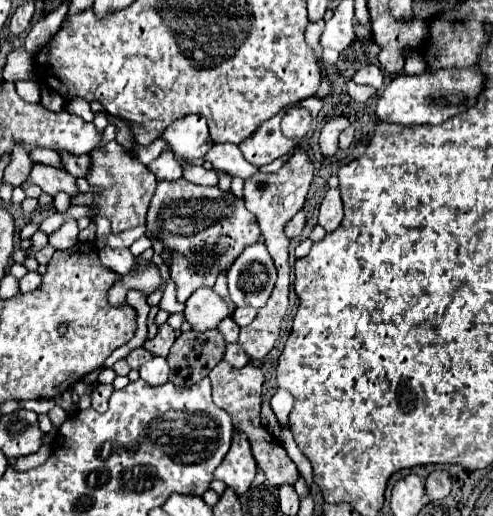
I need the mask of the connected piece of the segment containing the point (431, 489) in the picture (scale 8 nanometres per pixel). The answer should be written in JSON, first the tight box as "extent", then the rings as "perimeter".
{"extent":[425,470,451,500],"perimeter":[[[435,470],[425,478],[425,494],[429,500],[441,500],[451,490],[451,478],[447,472]]]}

